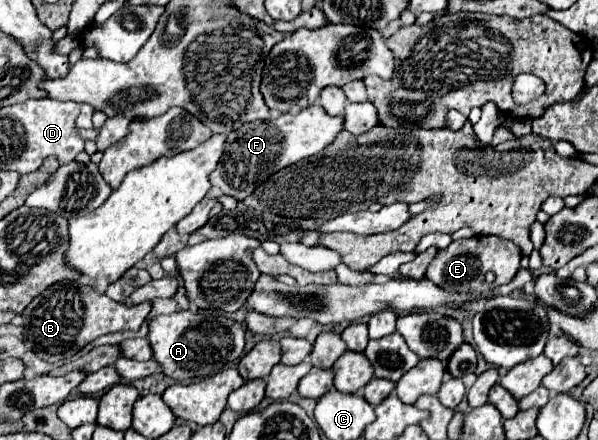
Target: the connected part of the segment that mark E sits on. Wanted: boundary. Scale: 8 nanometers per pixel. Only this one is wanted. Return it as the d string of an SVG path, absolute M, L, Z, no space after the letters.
M474 236L470 240L454 240L448 248L438 250L426 270L426 278L448 292L482 292L482 276L494 272L494 286L508 284L520 270L520 248L498 236Z

